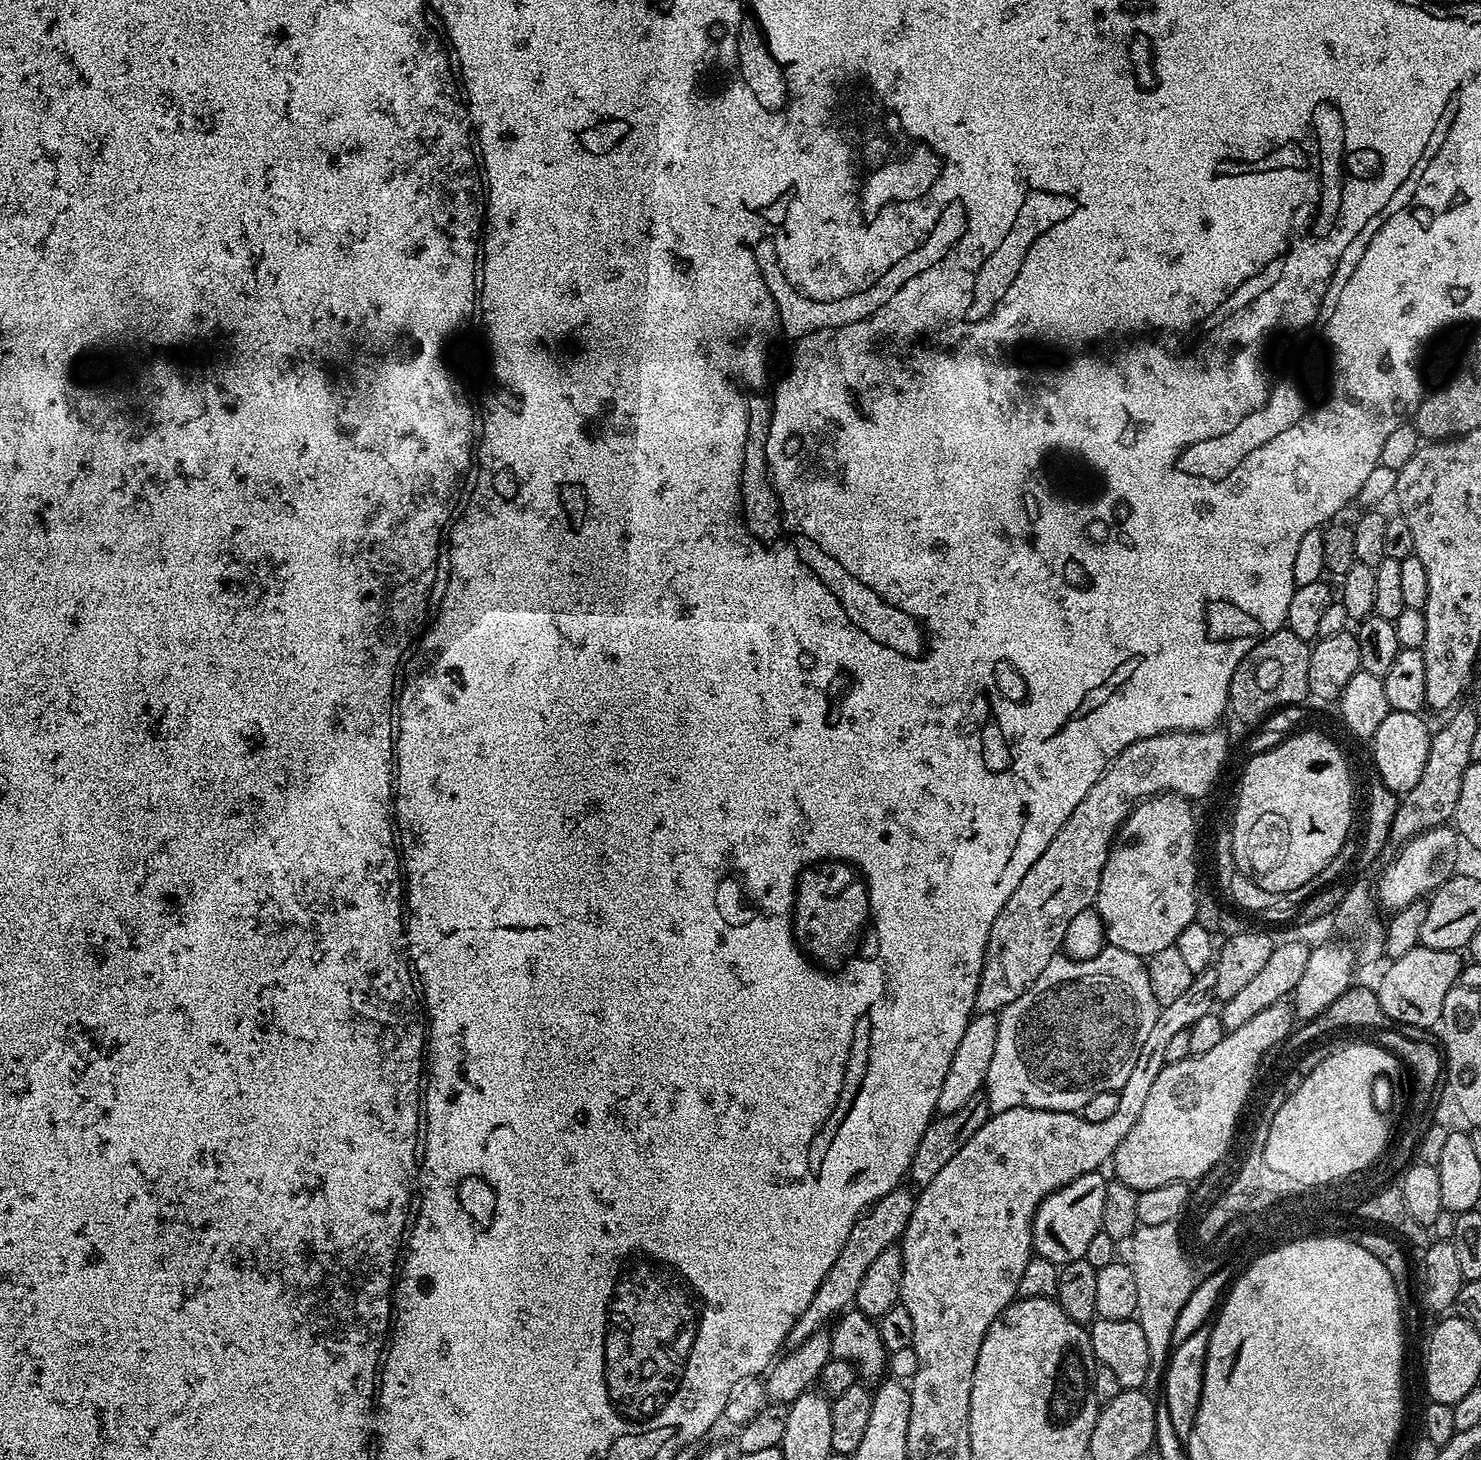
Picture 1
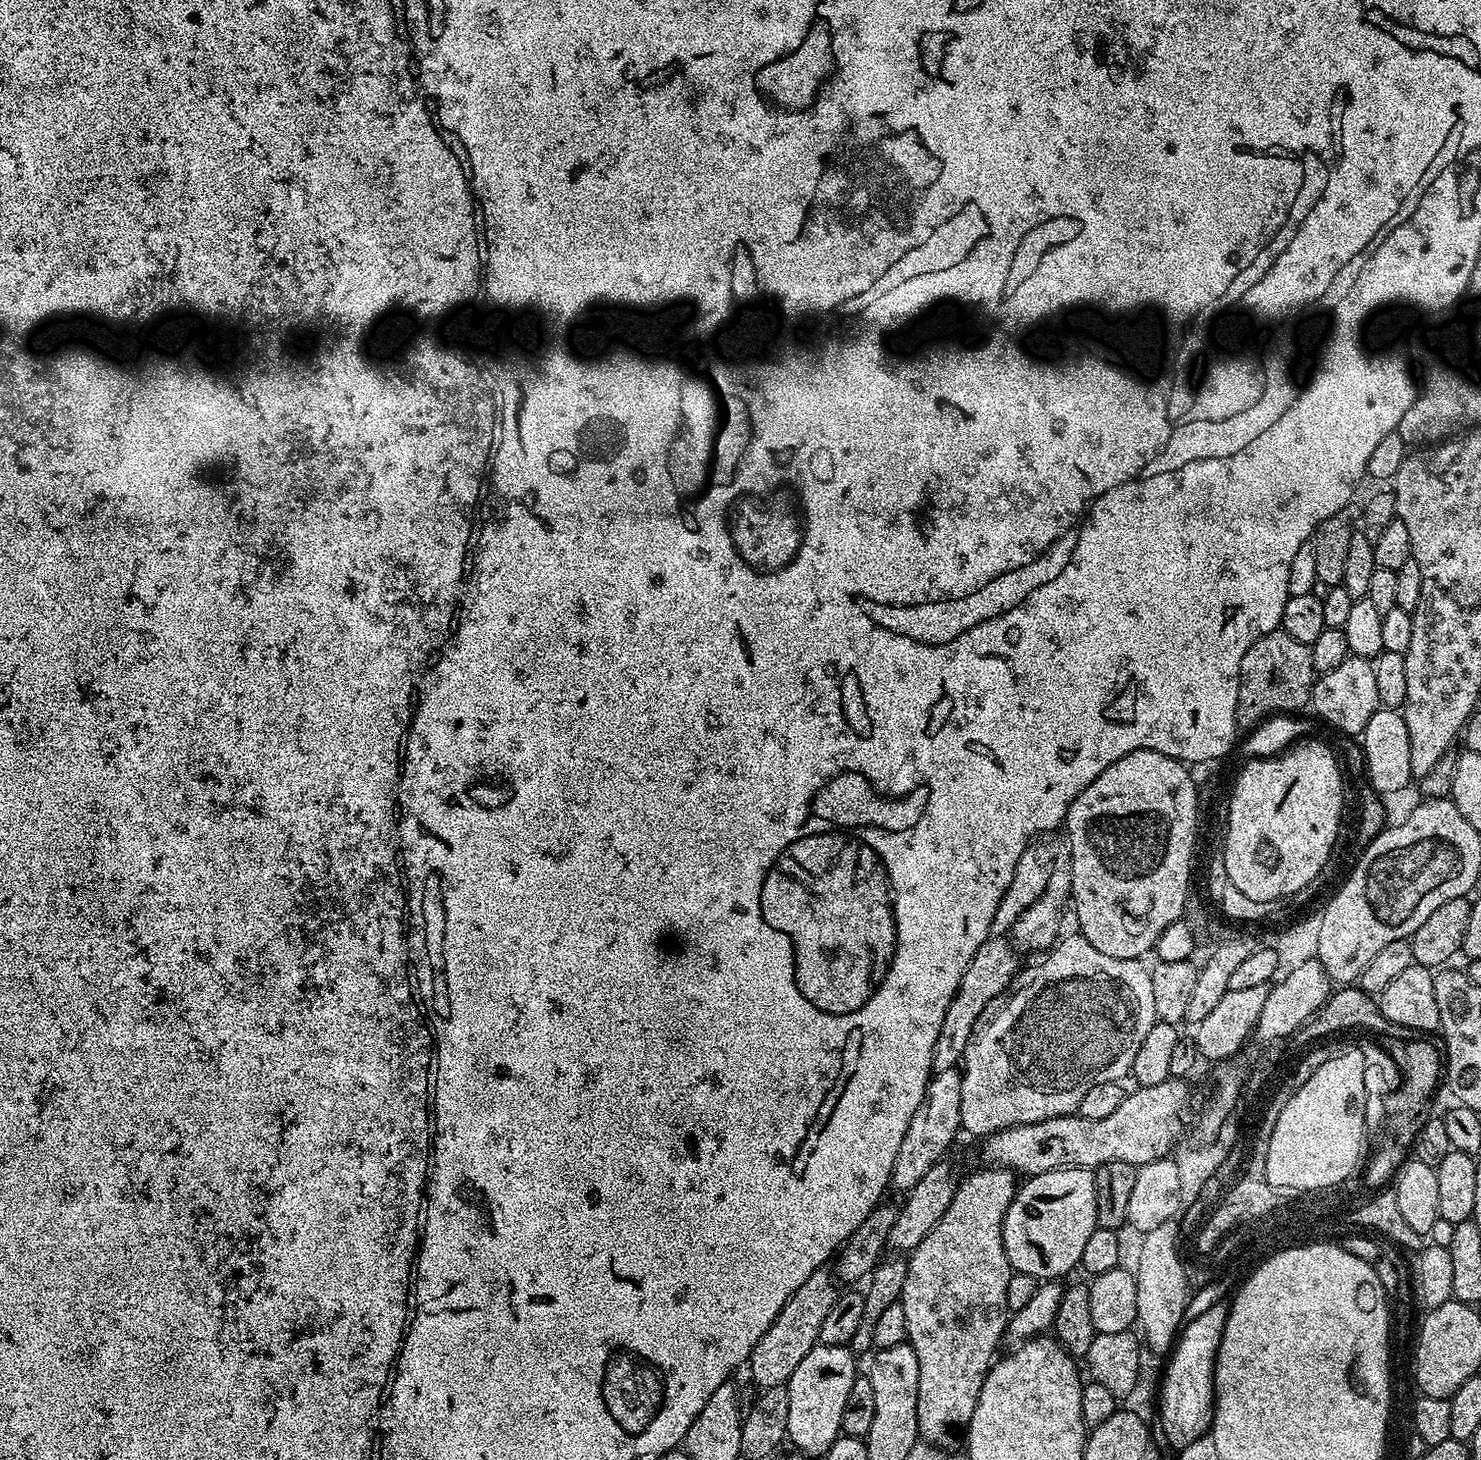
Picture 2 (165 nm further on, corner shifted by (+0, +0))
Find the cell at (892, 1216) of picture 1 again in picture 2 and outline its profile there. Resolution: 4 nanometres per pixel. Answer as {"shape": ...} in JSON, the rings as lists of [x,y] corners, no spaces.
{"shape":[[[827,1267],[814,1270],[814,1274],[810,1274],[810,1278],[806,1278],[798,1290],[794,1290],[786,1306],[778,1310],[778,1318],[770,1322],[770,1330],[758,1338],[758,1346],[754,1346],[748,1358],[746,1368],[752,1371],[752,1380],[757,1384],[757,1389],[787,1385],[790,1374],[794,1374],[802,1358],[806,1358],[813,1346],[820,1343],[820,1327],[826,1314],[830,1314],[837,1295],[837,1281]]]}

